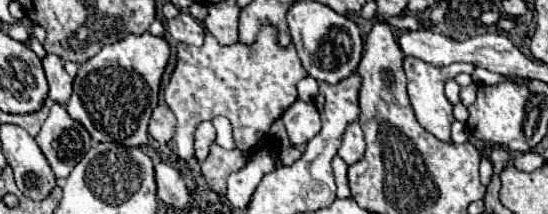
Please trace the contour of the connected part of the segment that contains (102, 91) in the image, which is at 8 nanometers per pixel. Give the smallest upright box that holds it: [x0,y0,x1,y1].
[66,32,170,146]

